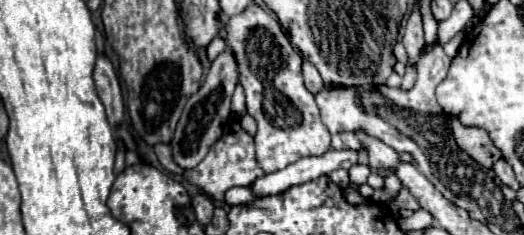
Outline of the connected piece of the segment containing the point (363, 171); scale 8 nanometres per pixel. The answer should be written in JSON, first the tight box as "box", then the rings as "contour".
{"box":[350,164,371,186],"contour":[[[354,164],[350,168],[350,182],[356,184],[356,186],[362,186],[367,182],[368,177],[371,174],[371,169],[368,166],[362,166],[362,164]]]}

